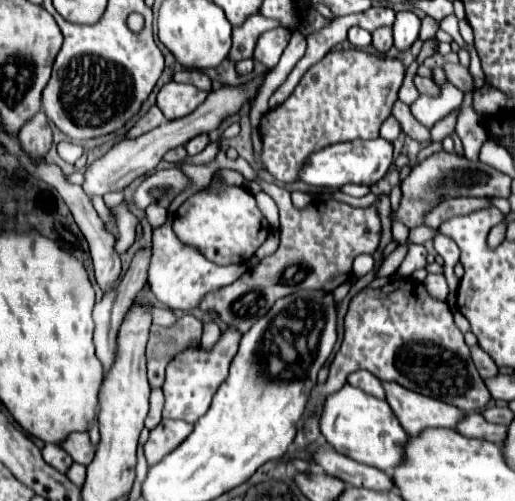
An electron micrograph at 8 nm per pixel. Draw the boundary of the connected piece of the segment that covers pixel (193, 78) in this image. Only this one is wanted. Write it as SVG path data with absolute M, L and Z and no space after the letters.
M181 70L181 72L177 72L177 74L173 76L173 80L193 84L193 86L205 90L205 92L211 90L211 80L209 80L209 76L203 74L203 72L199 72L199 70Z

